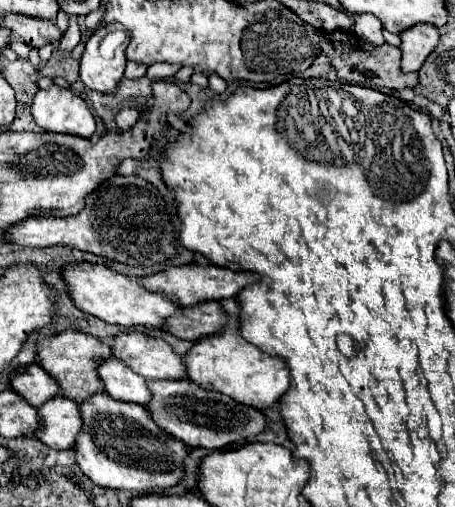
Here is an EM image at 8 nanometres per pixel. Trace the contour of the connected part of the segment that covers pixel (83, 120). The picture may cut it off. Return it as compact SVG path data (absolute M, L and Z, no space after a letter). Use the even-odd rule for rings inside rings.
M51 86L49 90L39 90L31 104L31 114L45 132L71 134L81 138L91 138L95 132L95 120L87 110L81 96L69 88Z

